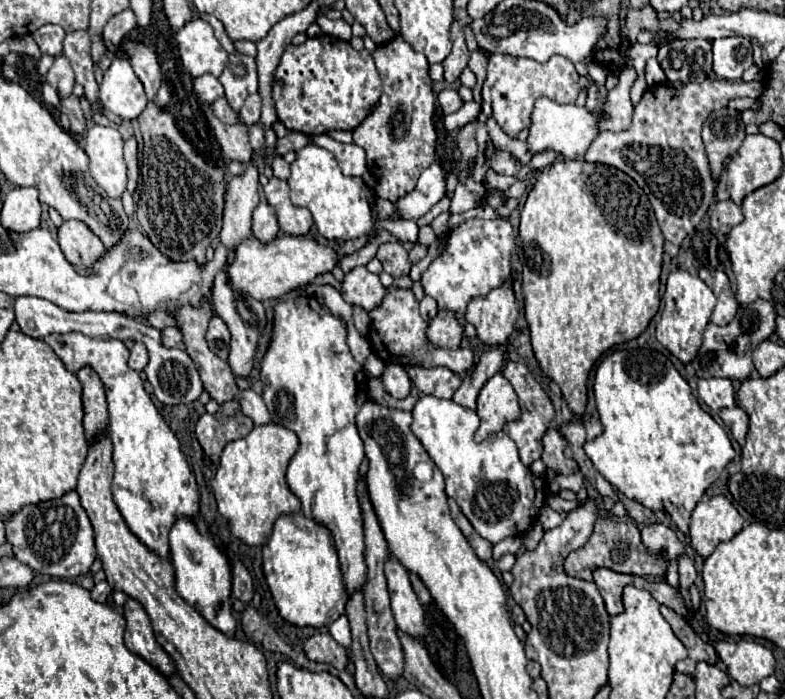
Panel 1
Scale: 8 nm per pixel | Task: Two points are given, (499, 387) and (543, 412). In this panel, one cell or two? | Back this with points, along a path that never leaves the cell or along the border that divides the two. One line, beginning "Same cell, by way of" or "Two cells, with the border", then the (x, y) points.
Two cells, with the border (502, 373), (515, 389), (521, 409), (520, 420), (505, 424), (502, 431)

